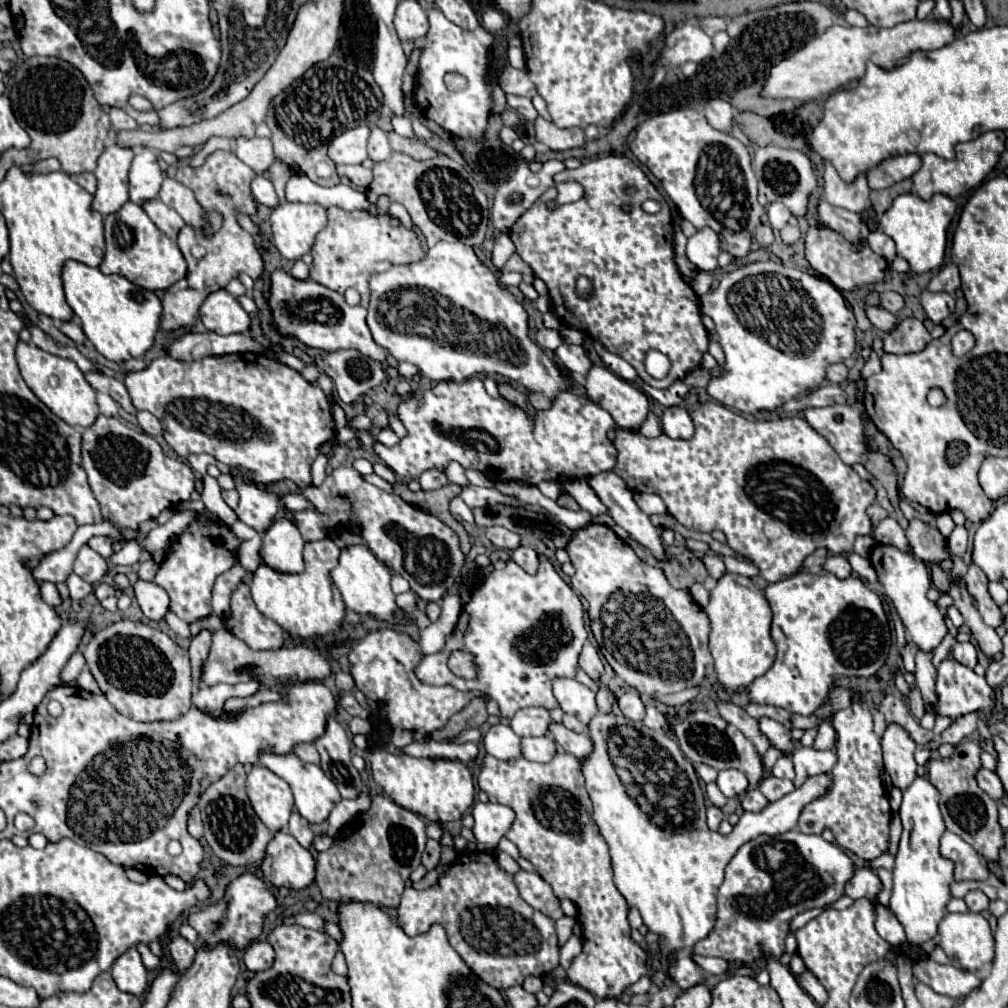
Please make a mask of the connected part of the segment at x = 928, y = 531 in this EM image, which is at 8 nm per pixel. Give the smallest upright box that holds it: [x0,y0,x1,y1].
[905,520,951,564]

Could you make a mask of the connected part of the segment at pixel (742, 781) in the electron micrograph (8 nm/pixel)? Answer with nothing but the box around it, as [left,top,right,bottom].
[717,770,747,798]

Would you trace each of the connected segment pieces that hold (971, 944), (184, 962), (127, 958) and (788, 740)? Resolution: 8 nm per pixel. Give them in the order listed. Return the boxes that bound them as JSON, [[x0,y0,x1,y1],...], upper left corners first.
[[919,912,995,970],[169,938,195,974],[111,948,147,996],[759,718,795,754]]

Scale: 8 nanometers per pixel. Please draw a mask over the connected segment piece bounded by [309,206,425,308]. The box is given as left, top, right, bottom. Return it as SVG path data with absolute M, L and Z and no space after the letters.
M329 208L329 224L317 234L311 256L311 280L343 294L347 288L355 288L361 294L361 306L369 306L369 274L385 272L393 264L409 264L425 258L415 230L405 228L403 224L391 226L391 216L371 216L365 210L347 212L343 208Z

